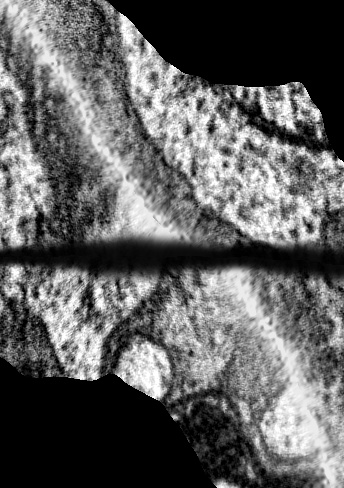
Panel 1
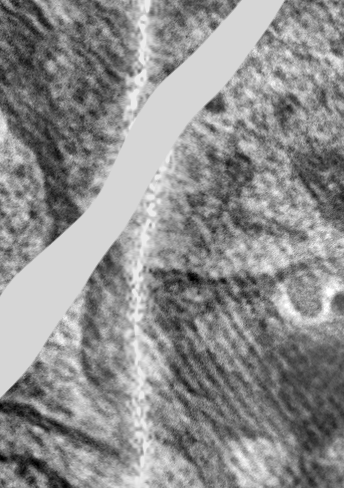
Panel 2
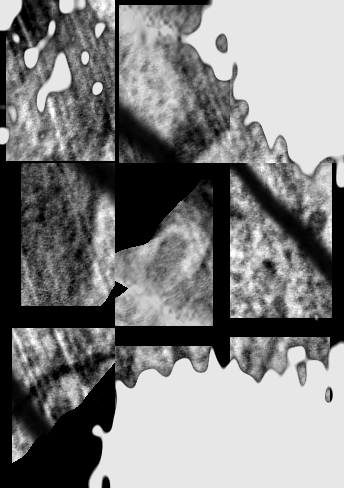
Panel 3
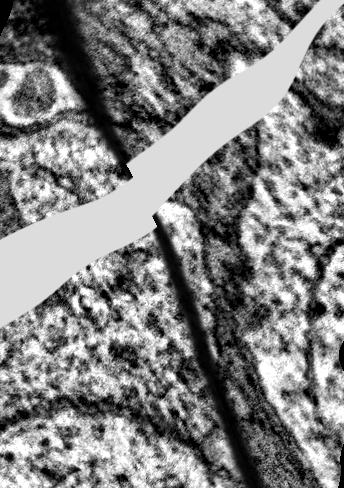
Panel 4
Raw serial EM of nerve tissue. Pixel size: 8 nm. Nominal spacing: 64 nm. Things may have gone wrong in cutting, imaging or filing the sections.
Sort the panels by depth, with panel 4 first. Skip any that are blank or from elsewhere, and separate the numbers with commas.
4, 2, 3, 1

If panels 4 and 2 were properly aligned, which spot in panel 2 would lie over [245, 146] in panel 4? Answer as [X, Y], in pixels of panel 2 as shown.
[95, 367]

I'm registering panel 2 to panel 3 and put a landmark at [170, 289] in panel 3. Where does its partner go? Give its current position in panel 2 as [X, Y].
[284, 288]

